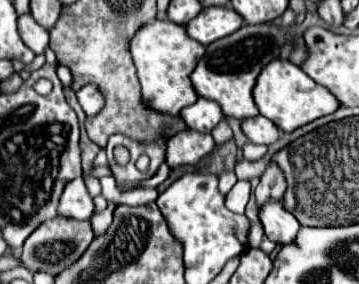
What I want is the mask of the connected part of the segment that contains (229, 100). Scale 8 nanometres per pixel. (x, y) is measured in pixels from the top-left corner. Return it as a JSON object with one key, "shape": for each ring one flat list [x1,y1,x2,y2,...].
{"shape":[[268,22,268,24,254,24,254,26,244,24,232,36,208,44,204,58,190,74,198,96,218,102,226,118,244,120,250,116,258,116,258,108,252,98,256,78,266,64,280,58,280,52,288,44,288,40,290,40,290,32,286,28]]}

